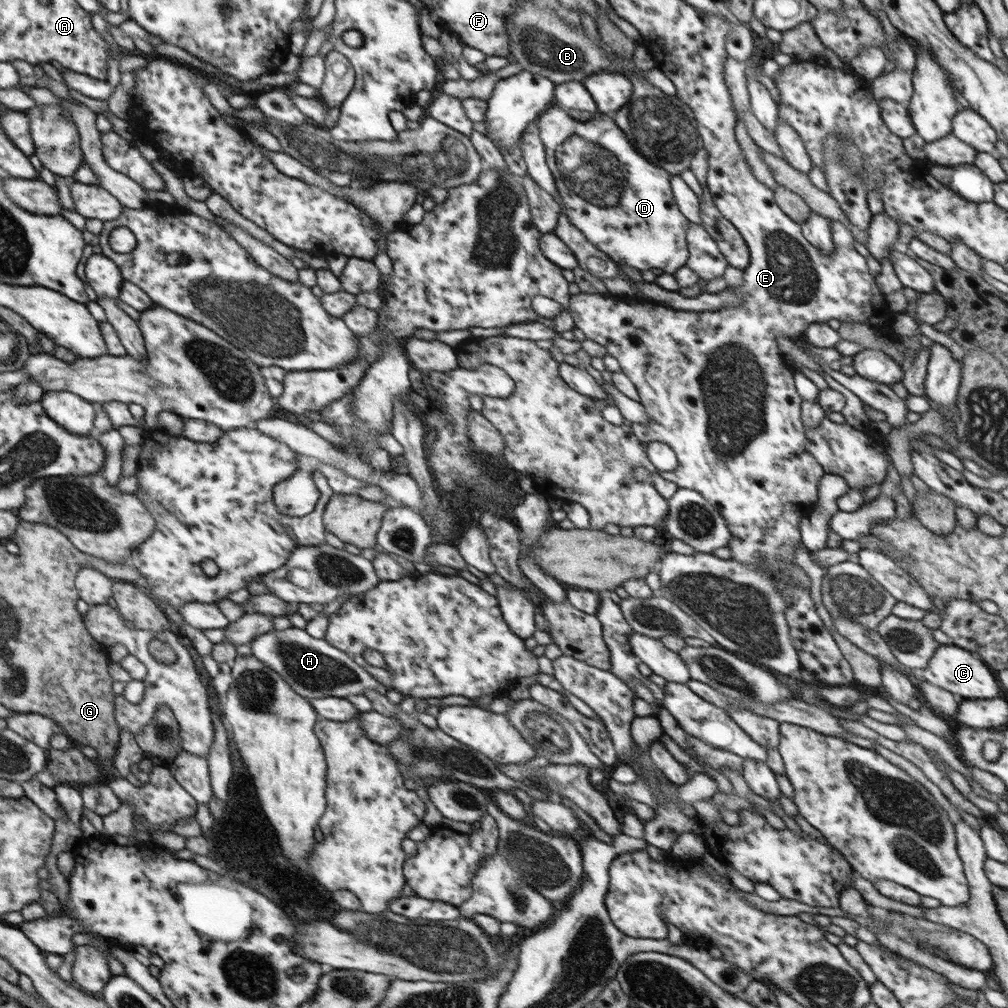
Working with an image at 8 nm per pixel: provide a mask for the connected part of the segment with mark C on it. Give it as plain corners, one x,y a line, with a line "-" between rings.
941,644
922,671
922,680
962,698
996,698
1000,694
997,673
974,653
956,645

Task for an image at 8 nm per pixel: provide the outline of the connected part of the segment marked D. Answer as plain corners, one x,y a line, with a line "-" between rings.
552,104
537,118
547,165
555,178
559,197
563,200
563,212
594,246
615,263
627,264
639,271
654,270
673,275
686,264
689,257
686,235
690,222
674,200
671,174
644,159
624,131
612,120
612,116
601,113
586,122
580,122
558,104

